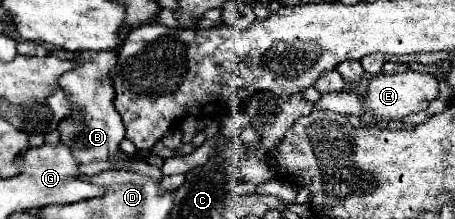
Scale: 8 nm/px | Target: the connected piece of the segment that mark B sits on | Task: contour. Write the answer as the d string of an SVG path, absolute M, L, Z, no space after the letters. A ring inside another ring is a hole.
M83 51L79 53L77 67L59 77L59 85L69 95L73 107L71 115L59 123L61 143L69 143L73 157L77 163L87 163L87 159L97 161L133 161L133 155L127 155L119 149L119 143L125 139L125 125L121 123L121 115L115 111L113 99L115 91L111 85L109 71L117 61L115 51Z

